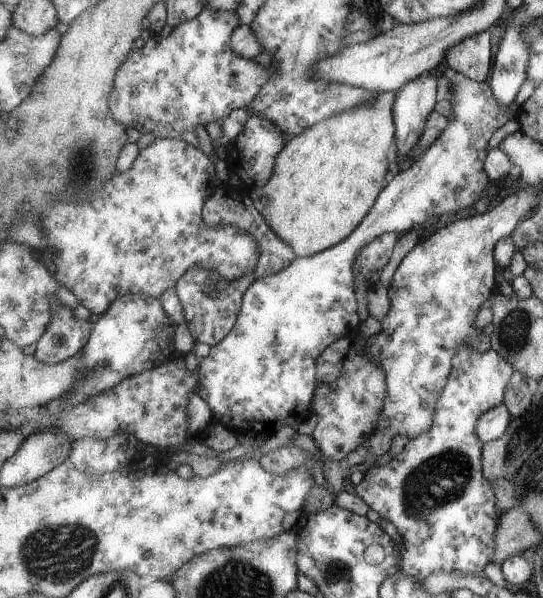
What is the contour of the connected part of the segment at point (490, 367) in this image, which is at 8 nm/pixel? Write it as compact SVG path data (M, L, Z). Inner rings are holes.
M462 347L453 361L453 371L442 397L436 403L434 425L419 437L410 439L401 453L394 456L384 466L371 467L364 480L355 487L359 496L370 510L394 524L402 545L402 573L422 580L432 573L462 571L466 575L478 575L489 566L496 553L496 531L498 521L504 511L496 505L496 497L490 481L483 473L483 443L476 437L476 423L490 409L502 406L506 400L506 389L510 385L516 369L494 350L480 353L478 349Z

